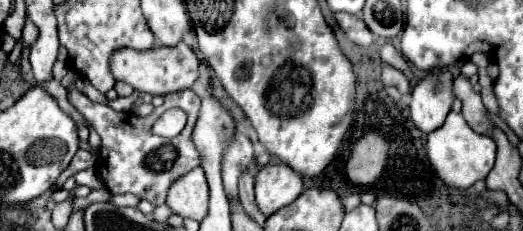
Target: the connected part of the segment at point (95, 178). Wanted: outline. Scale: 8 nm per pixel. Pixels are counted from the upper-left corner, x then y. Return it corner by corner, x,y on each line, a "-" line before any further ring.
94,169
80,171
74,179
76,179
78,185
86,185
86,187
90,187
90,189
104,189
104,183
102,183
100,175
98,175

